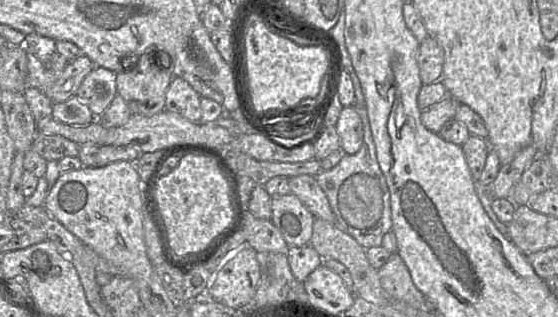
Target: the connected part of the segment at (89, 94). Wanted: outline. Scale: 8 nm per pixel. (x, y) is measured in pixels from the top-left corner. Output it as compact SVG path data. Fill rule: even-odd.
M96 66L82 81L76 97L99 117L117 94L117 72Z

